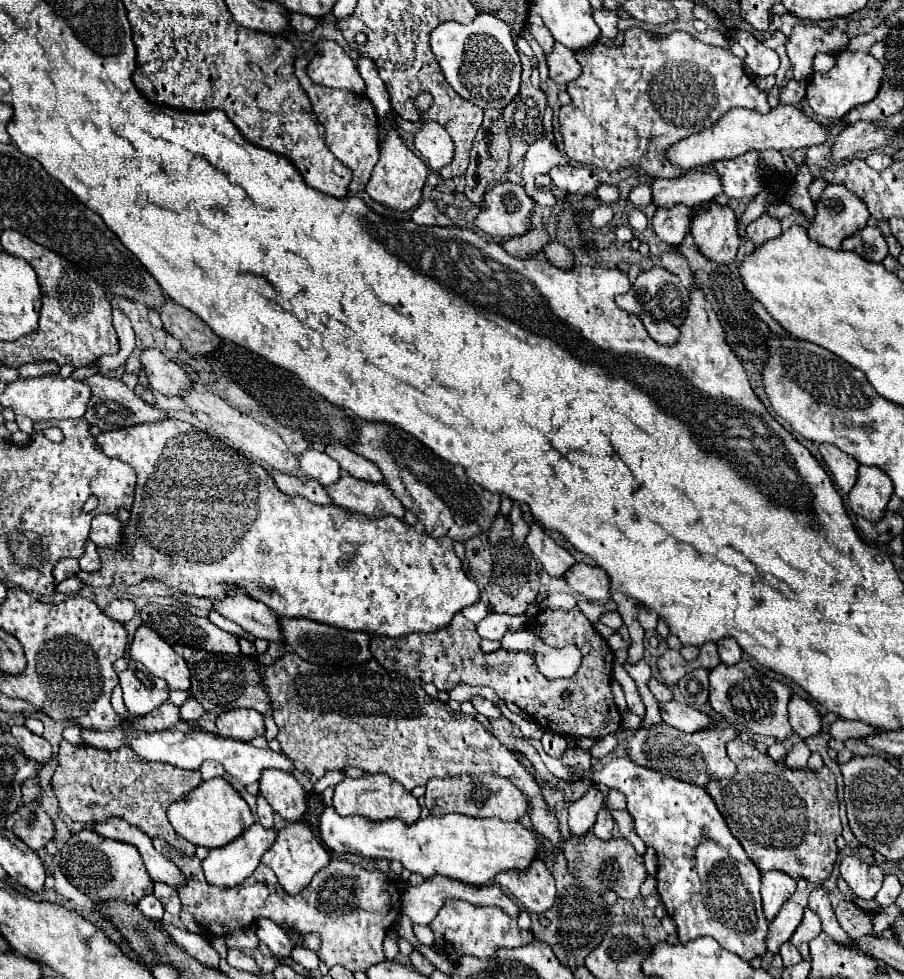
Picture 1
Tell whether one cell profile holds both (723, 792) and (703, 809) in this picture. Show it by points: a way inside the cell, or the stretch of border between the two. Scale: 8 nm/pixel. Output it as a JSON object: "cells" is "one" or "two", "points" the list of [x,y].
{"cells":"two","points":[[704,787],[707,794],[713,799],[714,805],[717,805],[721,816],[725,819],[726,825],[731,830],[731,834],[741,843],[742,848]]}

